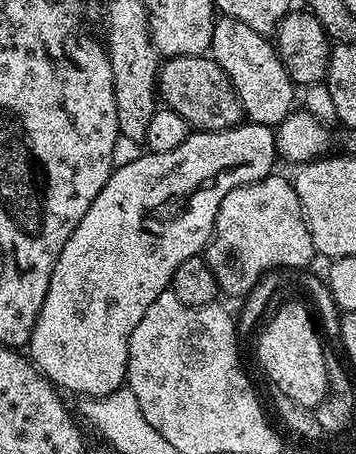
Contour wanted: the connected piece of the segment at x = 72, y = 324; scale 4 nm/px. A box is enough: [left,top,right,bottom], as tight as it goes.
[27,122,279,398]

